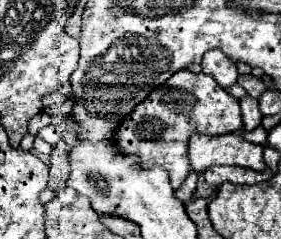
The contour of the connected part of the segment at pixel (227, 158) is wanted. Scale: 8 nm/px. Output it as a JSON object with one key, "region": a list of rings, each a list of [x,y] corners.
{"region":[[[193,134],[187,146],[187,158],[195,172],[203,172],[209,166],[243,166],[251,170],[265,170],[263,146],[245,140],[239,134],[201,136]]]}

